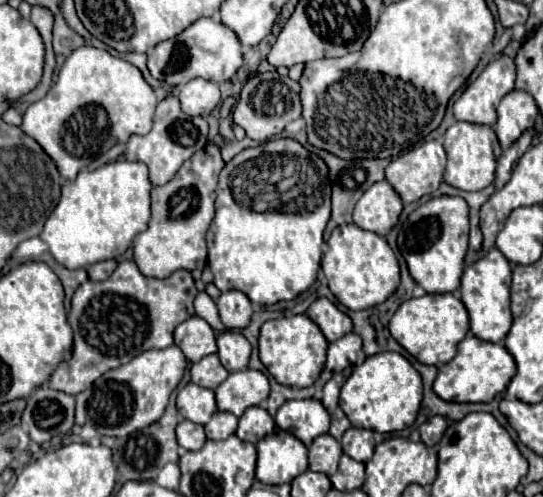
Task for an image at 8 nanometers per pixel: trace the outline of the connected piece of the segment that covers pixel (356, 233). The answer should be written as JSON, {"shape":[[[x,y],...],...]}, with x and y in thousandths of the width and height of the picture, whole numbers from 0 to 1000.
{"shape":[[[654,451],[621,455],[602,483],[591,539],[606,563],[606,584],[643,624],[672,624],[709,608],[735,575],[735,527],[713,483]]]}

